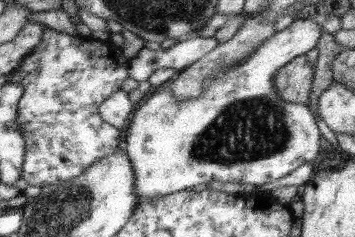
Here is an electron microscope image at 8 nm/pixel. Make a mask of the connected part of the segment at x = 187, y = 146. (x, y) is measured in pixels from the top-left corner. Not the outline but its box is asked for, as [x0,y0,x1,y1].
[125,18,324,203]

